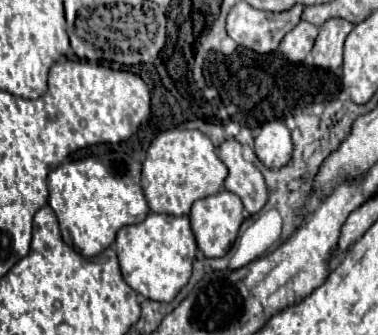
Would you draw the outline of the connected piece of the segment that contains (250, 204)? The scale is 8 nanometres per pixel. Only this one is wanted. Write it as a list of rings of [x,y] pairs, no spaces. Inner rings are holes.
[[[226,139],[220,145],[220,159],[230,171],[224,187],[242,199],[244,209],[250,215],[256,215],[268,201],[268,189],[262,173],[242,157],[242,145],[236,139]]]

